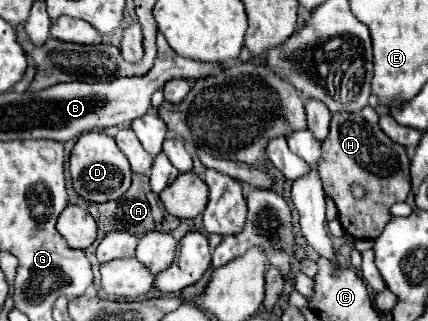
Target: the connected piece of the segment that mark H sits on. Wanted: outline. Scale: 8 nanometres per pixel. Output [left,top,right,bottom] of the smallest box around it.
[318,114,410,240]

